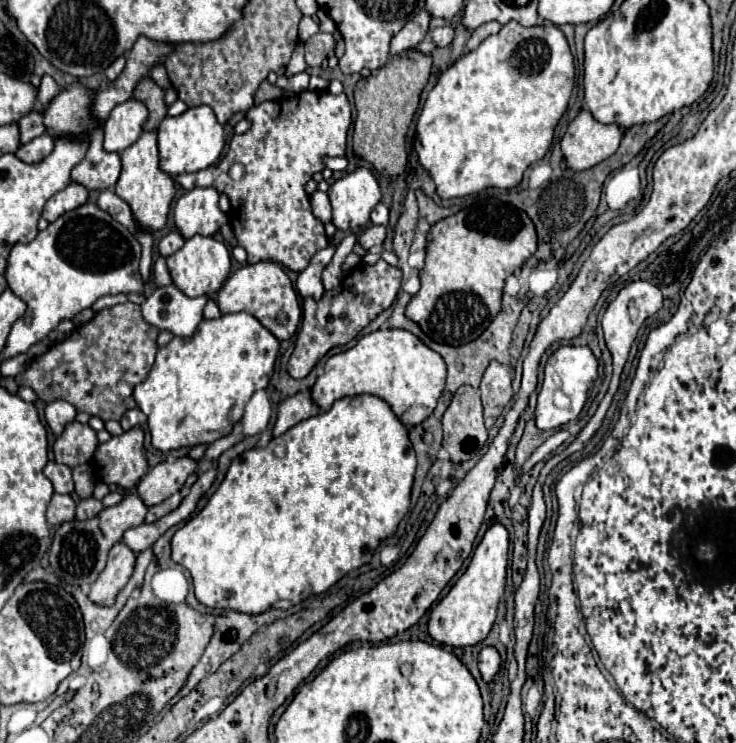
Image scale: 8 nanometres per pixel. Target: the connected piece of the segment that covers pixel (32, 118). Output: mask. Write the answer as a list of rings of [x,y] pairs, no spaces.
[[[33,110],[29,114],[25,114],[19,120],[19,128],[21,128],[21,144],[45,134],[45,124],[43,124],[43,112],[41,110]]]

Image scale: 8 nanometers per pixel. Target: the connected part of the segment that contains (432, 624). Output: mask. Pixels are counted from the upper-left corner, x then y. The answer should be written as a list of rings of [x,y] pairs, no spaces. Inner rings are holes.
[[[493,524],[481,544],[477,546],[471,564],[467,566],[465,574],[455,582],[449,594],[431,610],[429,614],[429,636],[445,646],[465,648],[475,646],[487,638],[491,626],[495,622],[497,604],[505,590],[505,570],[507,570],[507,550],[509,550],[509,536],[503,524]]]

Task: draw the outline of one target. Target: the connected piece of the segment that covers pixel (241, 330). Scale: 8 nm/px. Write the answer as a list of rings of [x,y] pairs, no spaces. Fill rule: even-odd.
[[[223,314],[217,320],[203,320],[197,332],[189,338],[173,338],[167,346],[157,350],[155,366],[147,380],[135,386],[133,398],[147,416],[151,442],[157,450],[169,452],[185,446],[211,444],[233,432],[233,426],[241,420],[243,408],[253,392],[267,388],[279,354],[279,340],[251,314]]]

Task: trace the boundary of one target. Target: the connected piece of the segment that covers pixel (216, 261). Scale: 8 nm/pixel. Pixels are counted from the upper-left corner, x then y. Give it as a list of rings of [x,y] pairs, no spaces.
[[[193,236],[185,242],[185,246],[181,250],[177,250],[175,254],[171,254],[167,258],[167,266],[173,278],[173,284],[177,288],[181,288],[181,292],[185,292],[187,296],[195,298],[195,296],[213,296],[223,282],[227,280],[229,272],[231,272],[231,254],[227,250],[227,246],[211,236]]]

